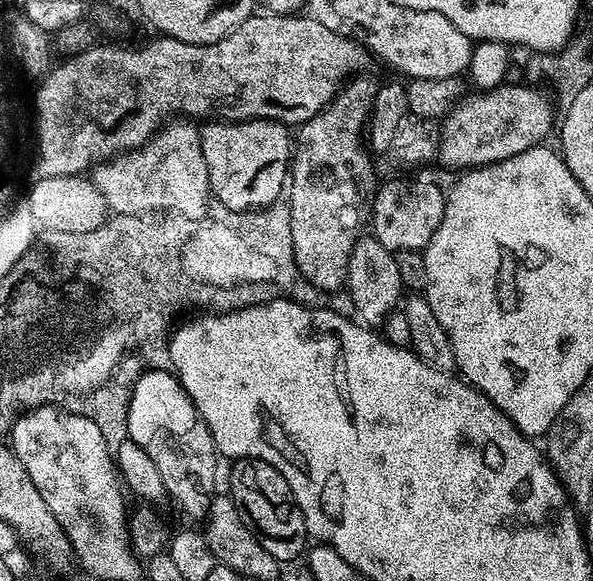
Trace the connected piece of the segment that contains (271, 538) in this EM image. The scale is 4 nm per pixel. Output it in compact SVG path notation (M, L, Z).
M237 459L232 462L233 478L229 485L231 496L235 507L239 511L239 519L259 539L259 544L275 559L282 563L293 561L297 556L304 554L307 549L307 534L305 532L305 516L295 503L295 495L291 487L287 487L287 479L262 461L251 461L248 459Z

